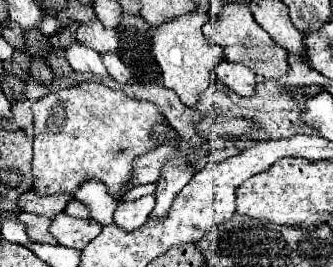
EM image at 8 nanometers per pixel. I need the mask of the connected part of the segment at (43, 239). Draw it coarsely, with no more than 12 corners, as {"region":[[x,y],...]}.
{"region":[[21,212],[19,222],[25,224],[33,242],[55,244],[49,234],[45,216]]}

